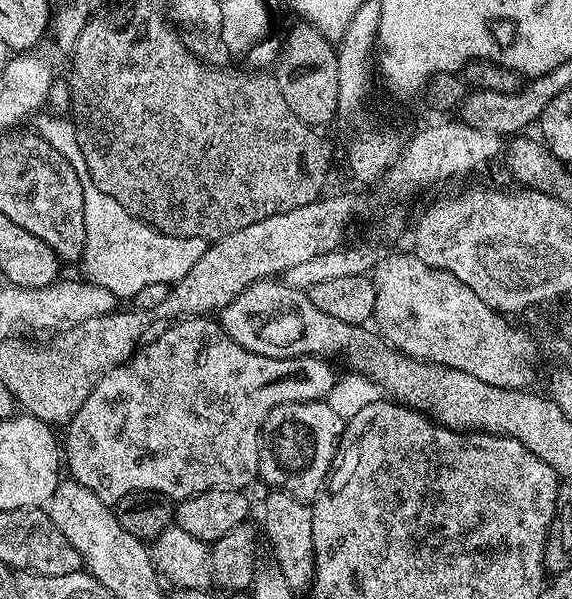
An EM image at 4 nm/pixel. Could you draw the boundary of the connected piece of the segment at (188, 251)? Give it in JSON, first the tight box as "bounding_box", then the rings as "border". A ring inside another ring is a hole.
{"bounding_box":[33,113,209,299],"border":[[[44,113],[36,114],[33,119],[39,133],[38,138],[64,155],[72,169],[78,172],[83,189],[85,247],[79,267],[85,273],[84,278],[109,290],[117,299],[131,297],[155,285],[174,285],[185,278],[209,243],[198,237],[173,237],[159,233],[133,217],[111,196],[99,191],[85,171],[86,161],[83,159],[82,148],[79,147],[77,129],[72,118]]]}

